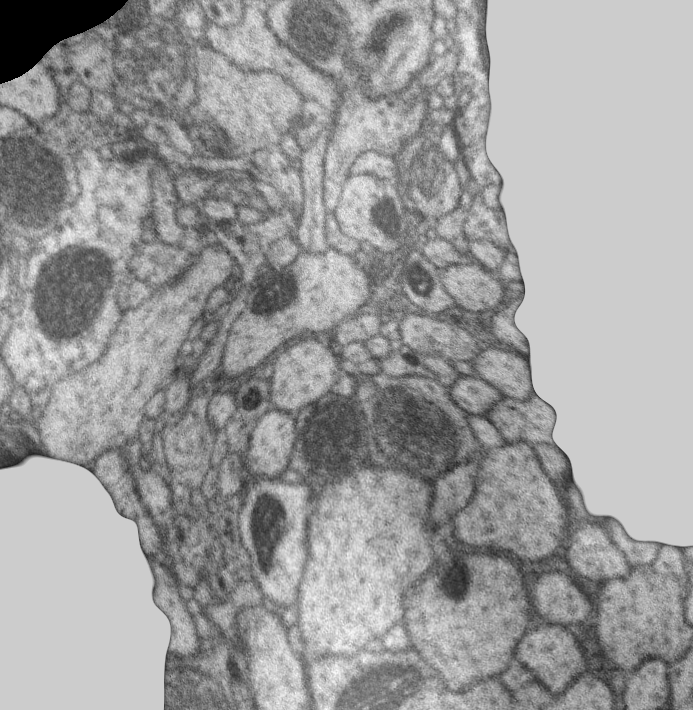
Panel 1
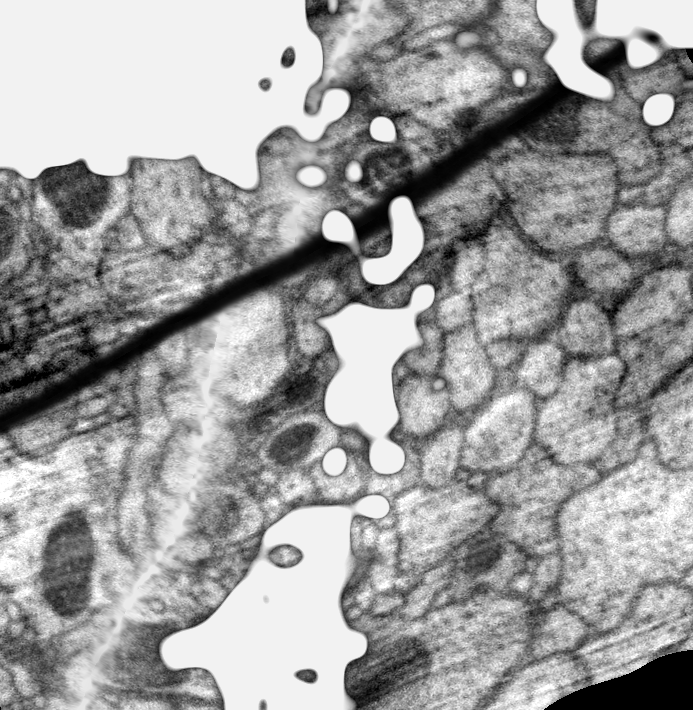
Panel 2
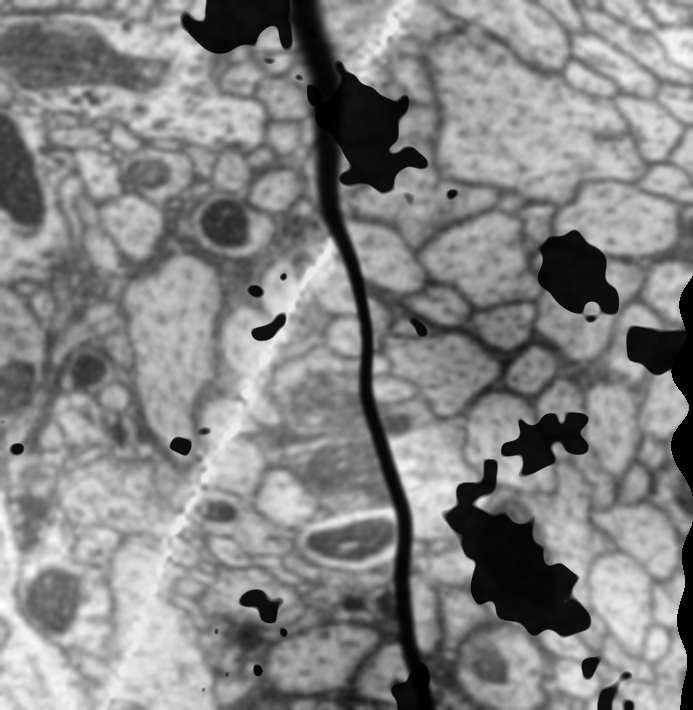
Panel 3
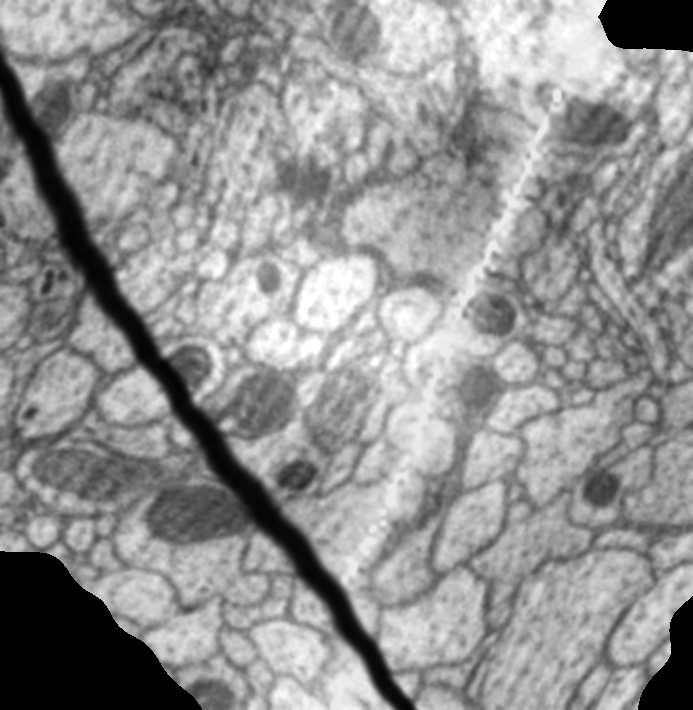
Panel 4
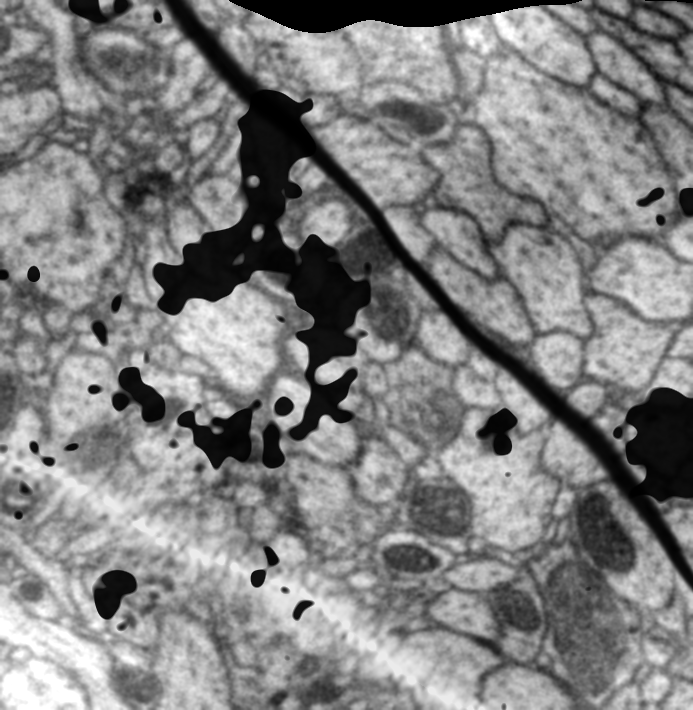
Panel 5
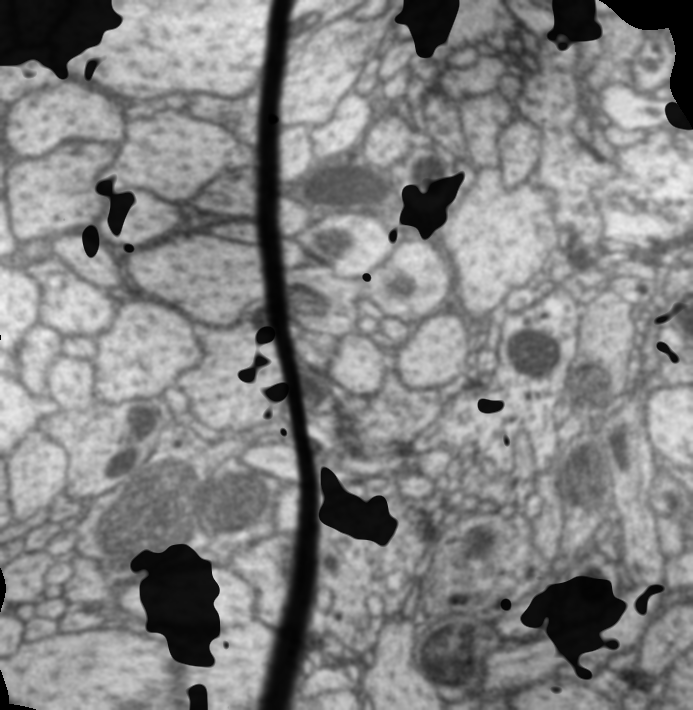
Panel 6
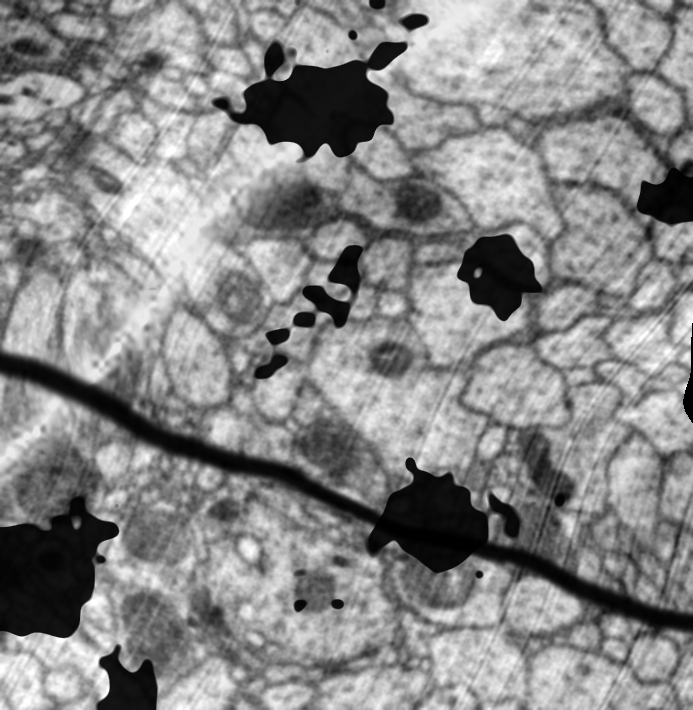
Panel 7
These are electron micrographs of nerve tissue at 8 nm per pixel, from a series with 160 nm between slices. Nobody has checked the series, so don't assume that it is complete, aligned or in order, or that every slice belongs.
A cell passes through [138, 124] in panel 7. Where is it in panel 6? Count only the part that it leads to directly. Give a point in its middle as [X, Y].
[520, 151]

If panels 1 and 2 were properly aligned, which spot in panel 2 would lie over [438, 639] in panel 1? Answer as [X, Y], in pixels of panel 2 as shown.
[551, 161]

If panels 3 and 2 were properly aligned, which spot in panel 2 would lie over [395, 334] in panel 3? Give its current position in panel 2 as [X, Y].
[487, 355]

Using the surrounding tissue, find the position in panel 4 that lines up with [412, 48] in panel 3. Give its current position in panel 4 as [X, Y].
[625, 548]

